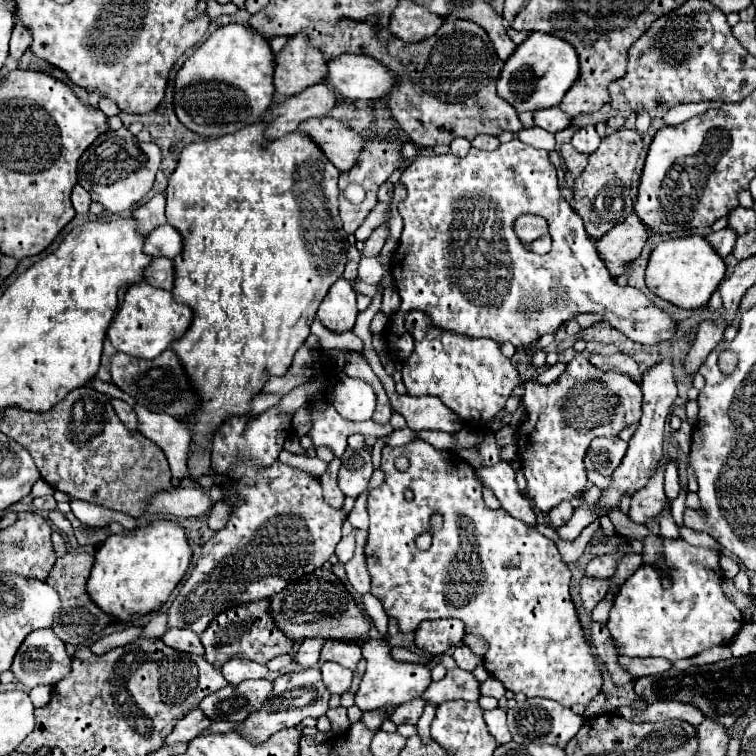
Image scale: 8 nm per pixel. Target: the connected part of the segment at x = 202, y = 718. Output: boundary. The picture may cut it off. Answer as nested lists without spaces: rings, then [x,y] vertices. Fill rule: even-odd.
[[[197,707],[195,711],[191,711],[189,715],[185,715],[175,729],[171,731],[171,735],[165,739],[165,745],[171,743],[179,743],[179,741],[191,741],[197,735],[201,735],[203,731],[207,731],[211,727],[211,719],[207,719],[207,715],[203,715],[203,711]]]

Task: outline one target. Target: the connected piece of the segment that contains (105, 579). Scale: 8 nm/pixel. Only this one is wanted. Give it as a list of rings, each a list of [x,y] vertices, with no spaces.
[[[155,519],[147,527],[125,529],[119,535],[109,535],[107,541],[97,547],[87,593],[103,611],[119,621],[127,621],[133,615],[157,611],[183,579],[189,563],[191,545],[183,527],[171,519]]]

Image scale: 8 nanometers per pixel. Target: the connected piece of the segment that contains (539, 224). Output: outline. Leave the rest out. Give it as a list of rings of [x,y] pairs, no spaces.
[[[521,215],[515,221],[513,229],[515,229],[515,235],[519,237],[519,241],[523,245],[529,245],[535,239],[539,239],[539,237],[543,237],[543,235],[549,233],[547,221],[543,217],[539,217],[539,215]]]

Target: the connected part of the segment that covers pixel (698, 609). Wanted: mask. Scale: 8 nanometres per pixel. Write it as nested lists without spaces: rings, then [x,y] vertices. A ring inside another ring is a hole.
[[[663,539],[663,555],[661,563],[657,565],[641,565],[621,587],[613,601],[611,613],[609,613],[609,633],[613,639],[615,649],[621,655],[627,657],[663,657],[667,661],[687,659],[695,657],[701,651],[715,647],[715,645],[729,645],[733,637],[743,627],[743,615],[731,603],[731,599],[723,593],[723,571],[719,565],[719,551],[717,549],[705,549],[705,547],[693,547],[685,539]],[[669,577],[671,587],[661,589],[661,579]]]

